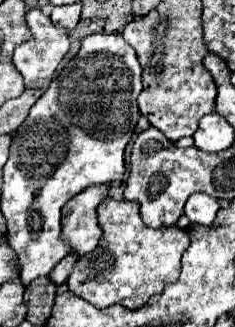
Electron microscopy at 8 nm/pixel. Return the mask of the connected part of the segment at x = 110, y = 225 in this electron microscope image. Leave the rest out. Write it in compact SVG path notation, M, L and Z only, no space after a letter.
M105 198L99 208L101 238L91 254L75 262L67 288L75 296L91 302L95 308L121 304L125 308L139 308L151 296L161 294L163 286L175 282L181 270L181 254L189 246L189 234L181 228L149 228L139 216L139 204L129 200Z

